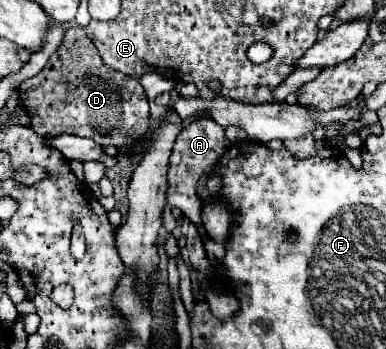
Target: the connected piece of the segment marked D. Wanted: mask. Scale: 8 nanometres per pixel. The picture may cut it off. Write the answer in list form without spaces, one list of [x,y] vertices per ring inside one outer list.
[[[79,26],[67,28],[63,42],[57,52],[51,54],[47,66],[37,76],[21,82],[19,100],[31,118],[31,128],[43,138],[67,132],[91,138],[101,146],[113,144],[125,150],[135,146],[129,144],[131,138],[147,138],[151,130],[149,102],[141,82],[131,76],[119,76],[119,72],[107,68],[95,44]]]

